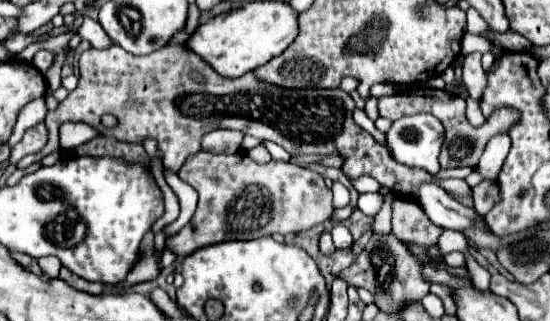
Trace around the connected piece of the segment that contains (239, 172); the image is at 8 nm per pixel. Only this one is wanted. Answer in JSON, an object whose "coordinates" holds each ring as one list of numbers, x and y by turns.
{"coordinates":[[198,152,186,160,178,176,200,194,194,218,170,238,170,248,180,256,226,240,254,240,274,232,300,234,330,220,334,212,332,190,324,184,324,178,310,168,290,162,272,160,268,164,256,164,240,152]]}

